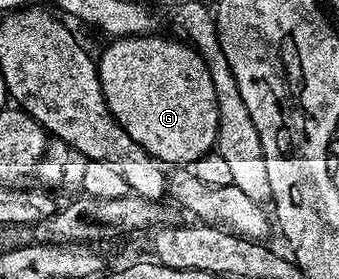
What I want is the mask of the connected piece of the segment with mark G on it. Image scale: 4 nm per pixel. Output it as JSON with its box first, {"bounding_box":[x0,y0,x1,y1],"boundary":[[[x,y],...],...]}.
{"bounding_box":[97,35,217,166],"boundary":[[[157,35],[123,36],[109,42],[97,60],[97,77],[111,114],[144,152],[165,166],[192,166],[203,154],[214,151],[217,142],[215,87],[207,64],[188,43]]]}

